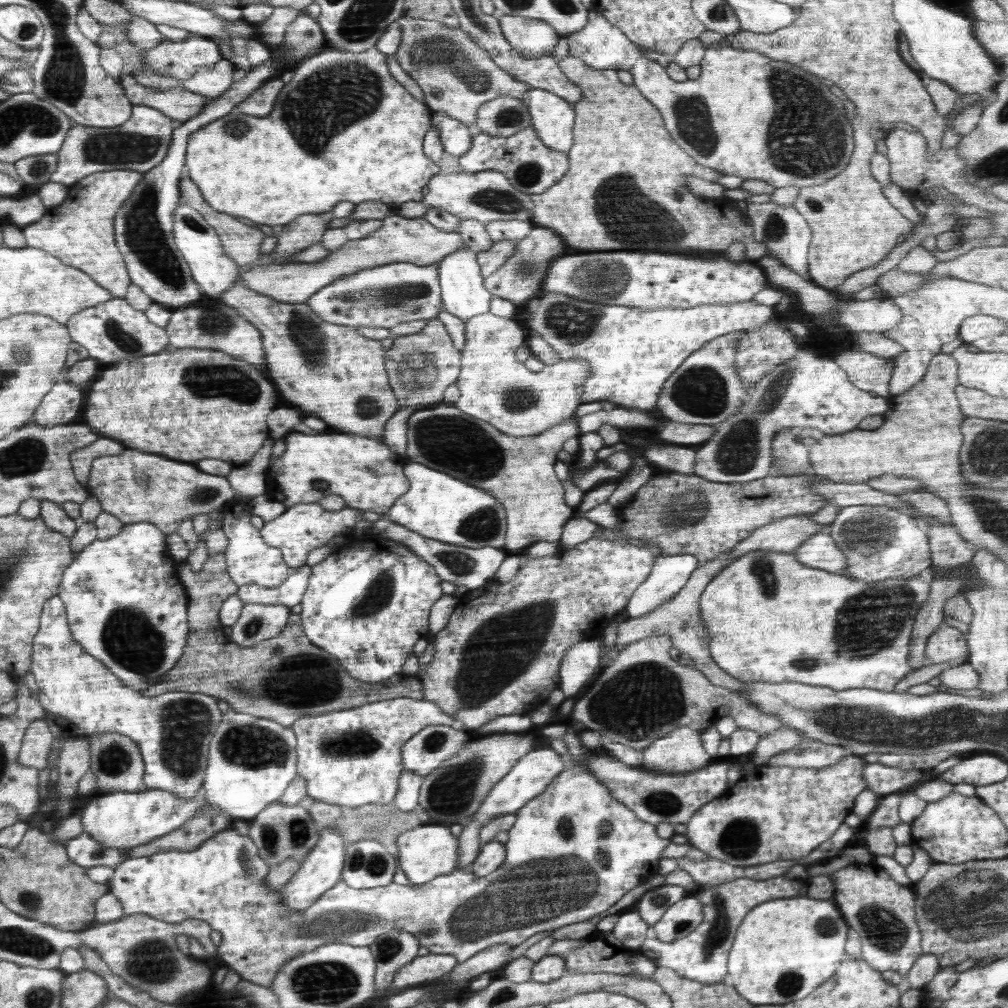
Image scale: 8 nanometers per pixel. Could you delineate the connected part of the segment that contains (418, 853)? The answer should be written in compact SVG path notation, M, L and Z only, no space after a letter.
M426 823L401 833L396 840L398 865L408 876L412 885L430 880L458 869L458 838L444 824Z

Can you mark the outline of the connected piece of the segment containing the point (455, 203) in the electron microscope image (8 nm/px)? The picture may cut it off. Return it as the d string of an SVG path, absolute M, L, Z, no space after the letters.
M483 170L474 174L442 172L436 174L427 186L430 192L423 197L423 200L402 204L398 215L416 219L422 218L430 208L441 208L462 220L468 218L478 220L484 226L488 226L494 221L528 221L533 219L534 204L531 195L523 194L520 190L514 188L506 175L497 170Z

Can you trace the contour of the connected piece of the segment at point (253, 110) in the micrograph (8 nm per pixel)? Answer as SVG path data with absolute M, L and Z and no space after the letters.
M280 77L267 80L260 85L260 88L254 90L250 96L246 97L246 100L240 102L235 110L256 117L270 115L283 84Z

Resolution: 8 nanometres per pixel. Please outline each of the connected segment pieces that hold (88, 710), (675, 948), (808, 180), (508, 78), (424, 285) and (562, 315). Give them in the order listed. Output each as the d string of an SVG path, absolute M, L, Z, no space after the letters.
M56 595L46 604L46 616L42 616L42 632L33 640L32 674L36 678L38 700L41 706L55 717L66 718L62 728L78 728L74 737L90 737L105 732L119 732L137 743L144 761L143 783L147 789L167 790L182 799L192 799L201 790L208 764L209 743L212 741L222 714L213 696L192 692L166 692L146 697L143 692L130 688L115 676L105 664L88 654L73 637L62 599Z
M785 875L770 880L738 878L718 886L704 886L696 898L702 904L704 918L702 922L690 933L684 934L674 942L662 942L658 938L646 938L639 947L640 954L652 960L657 967L666 967L675 970L680 976L698 981L699 983L712 984L727 981L727 959L742 919L758 904L768 900L799 896L808 892L808 882L792 880Z
M590 9L588 14L588 22L580 32L576 31L566 37L569 44L569 51L572 56L582 60L584 64L588 64L590 68L596 70L626 70L633 76L633 85L641 92L645 102L653 104L658 108L661 117L663 118L665 127L671 134L674 142L691 156L700 166L704 168L712 168L716 172L730 176L740 176L744 180L764 180L766 184L774 184L775 188L782 188L786 186L798 186L798 188L806 188L810 186L820 186L824 182L828 182L830 178L840 175L840 172L848 166L850 156L854 150L853 141L853 126L846 116L844 110L843 100L840 100L836 95L832 94L830 87L821 82L821 78L814 76L812 72L804 72L800 68L795 68L793 64L782 62L782 60L772 60L766 54L754 52L750 49L732 48L726 42L726 35L720 41L714 42L711 46L705 49L704 58L699 64L701 74L696 80L688 80L678 82L672 80L666 72L666 69L658 63L658 61L651 60L650 58L641 55L641 46L634 44L617 26L614 26L609 20L606 20L601 13L596 10Z
M402 15L397 22L402 28L402 40L395 53L396 60L404 72L407 72L424 91L424 102L432 112L446 113L448 116L473 127L476 122L476 111L489 100L508 95L516 100L526 101L526 95L531 86L502 70L492 60L490 53L484 48L480 48L466 32L462 32L462 29L446 26L440 21L429 21L406 15Z
M394 262L346 274L316 291L306 301L314 314L332 324L360 328L392 328L402 322L432 320L443 310L438 263L417 266Z
M540 293L528 308L528 333L536 332L558 351L560 359L586 359L590 376L579 395L581 403L609 401L625 408L655 409L666 379L704 344L719 337L748 331L776 316L775 306L754 300L692 308L640 310L618 304L594 304L570 296Z

